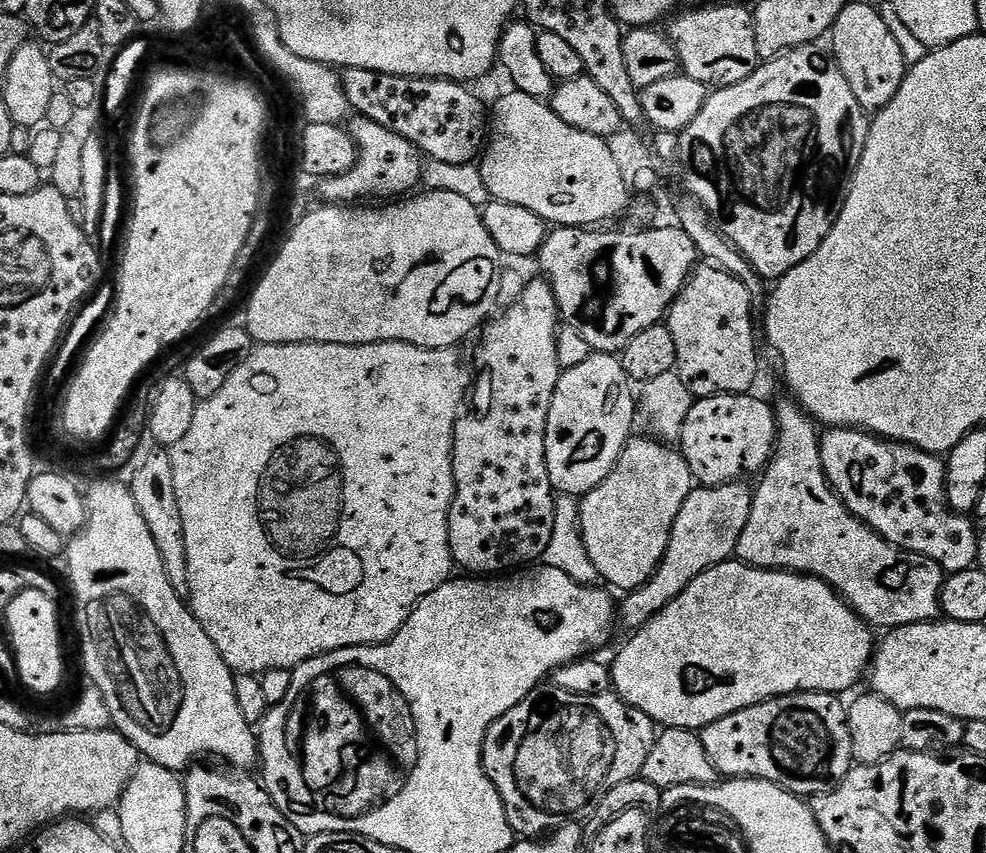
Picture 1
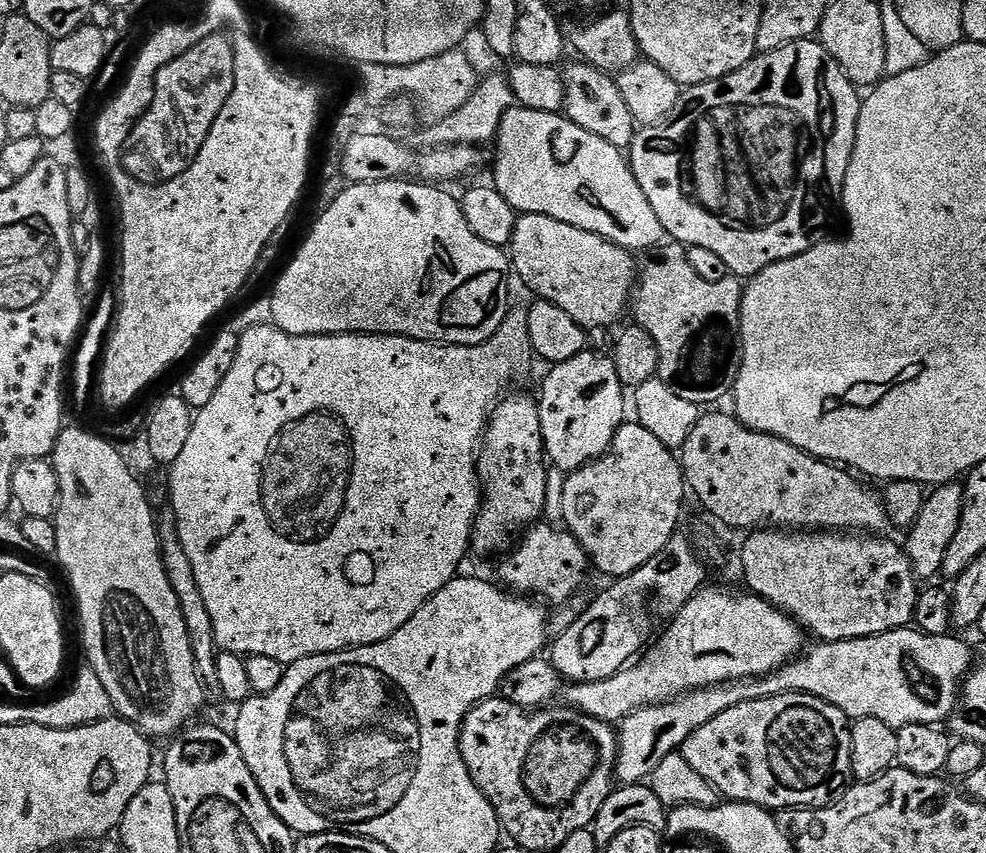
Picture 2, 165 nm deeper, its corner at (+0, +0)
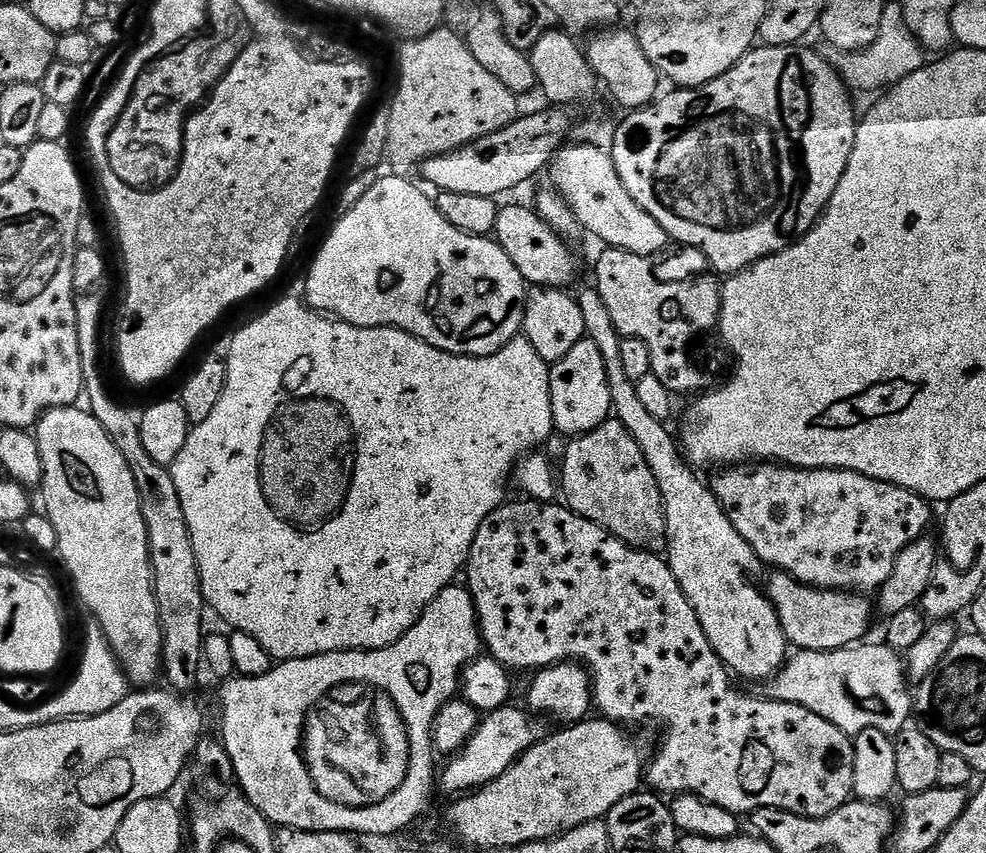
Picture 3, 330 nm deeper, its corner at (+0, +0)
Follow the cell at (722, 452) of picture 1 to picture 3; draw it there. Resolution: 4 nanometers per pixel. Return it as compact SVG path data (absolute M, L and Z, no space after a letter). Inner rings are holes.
M749 462L739 466L728 466L717 472L720 473L710 480L712 493L718 498L722 510L730 518L734 530L738 530L738 534L742 534L742 538L746 538L746 542L754 550L756 559L760 561L761 565L768 567L769 564L769 569L790 574L798 582L810 584L813 588L831 588L857 594L875 593L890 578L898 554L902 554L902 550L906 550L906 546L910 546L910 542L925 535L929 531L928 523L932 520L932 512L928 509L931 508L929 501L925 500L923 496L881 480L871 480L857 472L847 472L837 468L790 468L775 462Z

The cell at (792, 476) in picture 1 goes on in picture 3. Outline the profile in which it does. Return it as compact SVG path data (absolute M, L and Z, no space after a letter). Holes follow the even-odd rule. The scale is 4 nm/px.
M773 571L766 583L766 595L782 622L784 637L793 649L802 652L829 652L851 648L863 641L872 624L874 604L867 595L841 592L831 588L813 588L798 582L790 574Z

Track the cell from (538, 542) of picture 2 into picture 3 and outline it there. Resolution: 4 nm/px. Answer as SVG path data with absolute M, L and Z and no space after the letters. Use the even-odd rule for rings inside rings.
M520 498L517 504L505 502L499 508L495 508L486 518L486 522L482 522L482 526L478 526L474 546L468 555L467 576L466 587L476 607L476 621L480 624L480 638L487 655L493 656L497 662L509 670L517 670L516 668L539 670L550 668L553 664L561 662L583 662L590 673L590 687L595 711L603 719L621 726L629 726L628 724L632 723L644 724L647 720L657 720L658 723L668 727L668 733L664 736L664 745L657 752L655 749L646 768L647 783L652 783L653 785L649 785L657 793L669 792L669 797L672 798L681 794L697 796L714 806L722 806L722 810L737 814L743 814L743 812L751 814L757 812L759 808L777 808L810 818L822 818L826 814L834 814L834 810L838 810L853 799L853 737L838 730L838 726L826 722L826 718L818 718L818 714L814 714L802 706L794 706L790 702L771 698L759 700L756 696L743 696L742 693L736 692L735 686L732 685L733 677L718 658L716 651L710 646L710 642L702 630L702 622L698 622L698 614L694 614L694 606L690 606L686 594L682 594L682 586L678 586L667 559L663 555L630 548L617 536L611 536L601 524L595 524L582 518L563 503Z

